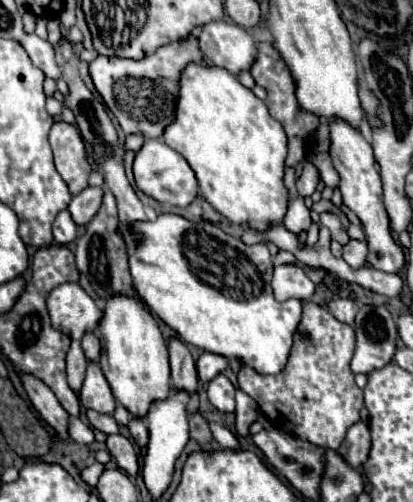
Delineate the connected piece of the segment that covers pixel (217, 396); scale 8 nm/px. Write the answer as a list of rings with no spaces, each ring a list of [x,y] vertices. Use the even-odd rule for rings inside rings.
[[[224,373],[216,375],[210,381],[210,385],[208,385],[208,399],[210,399],[210,403],[218,411],[224,411],[224,413],[234,413],[234,409],[236,409],[234,393],[236,393],[236,387]]]

